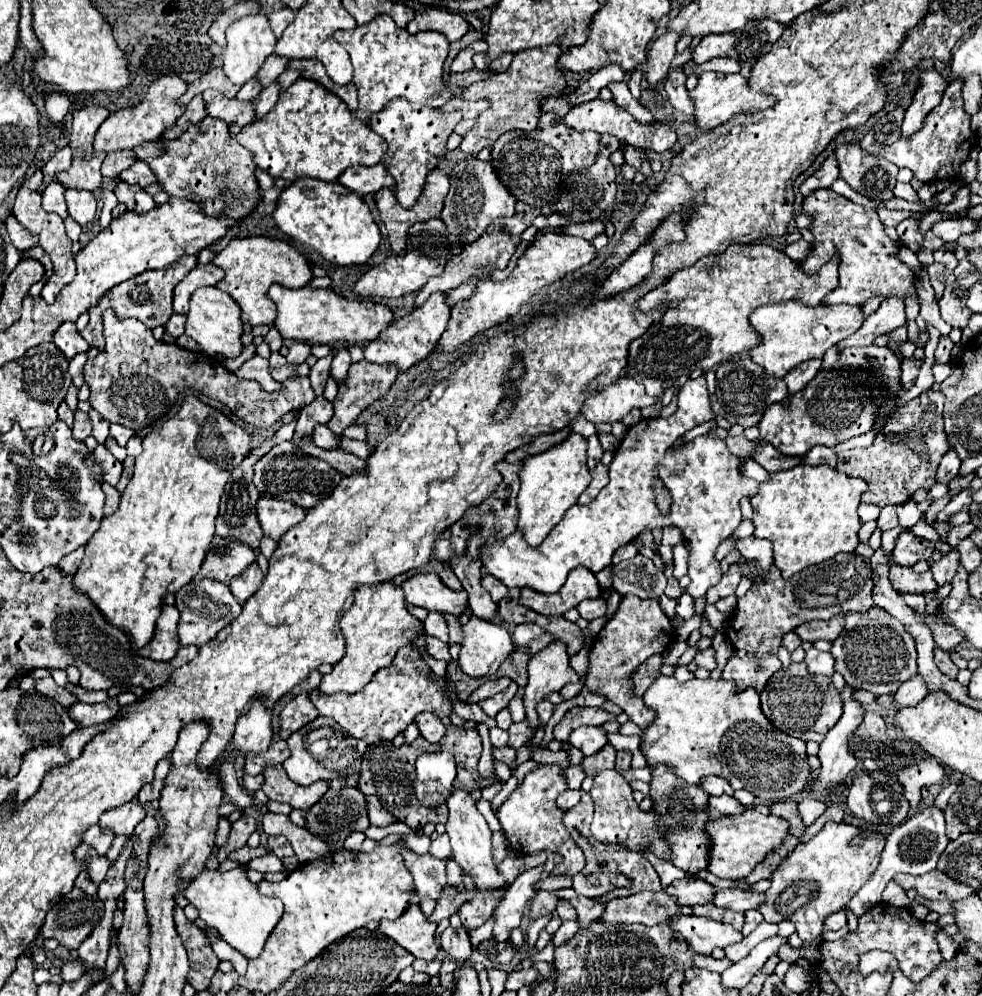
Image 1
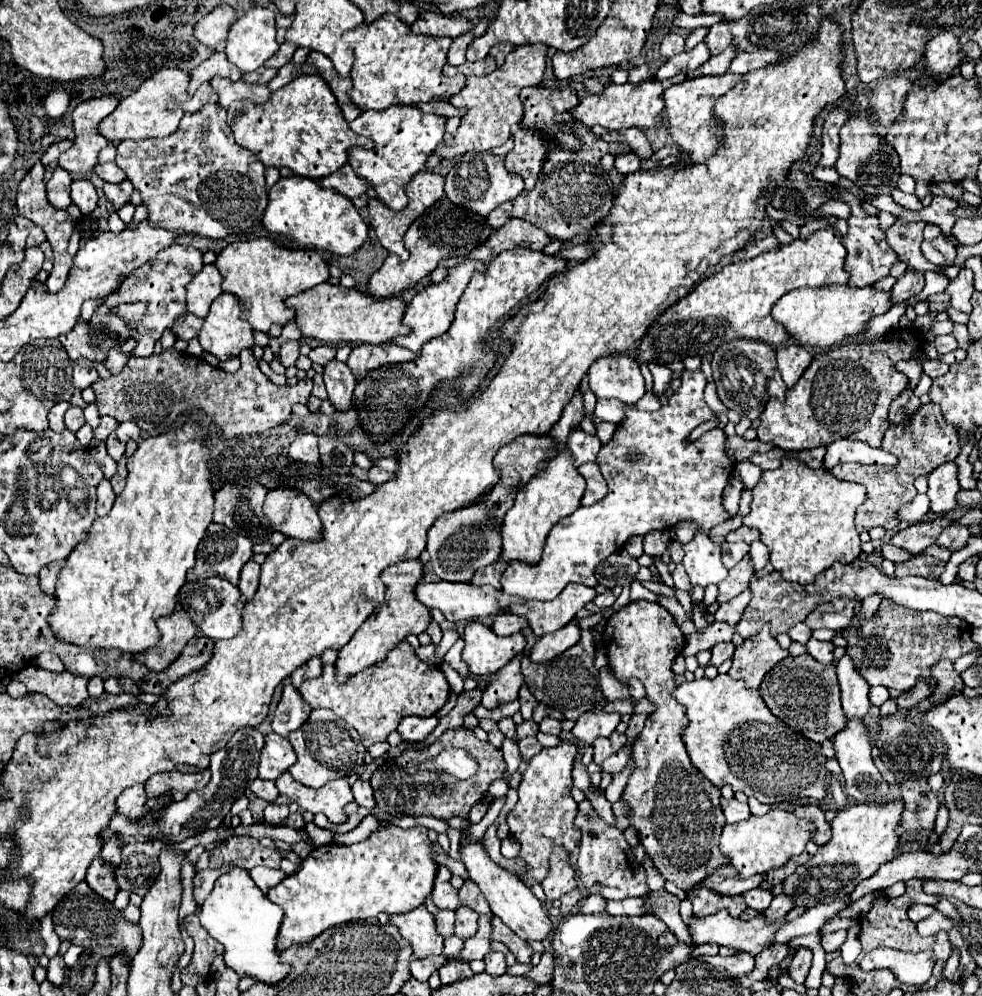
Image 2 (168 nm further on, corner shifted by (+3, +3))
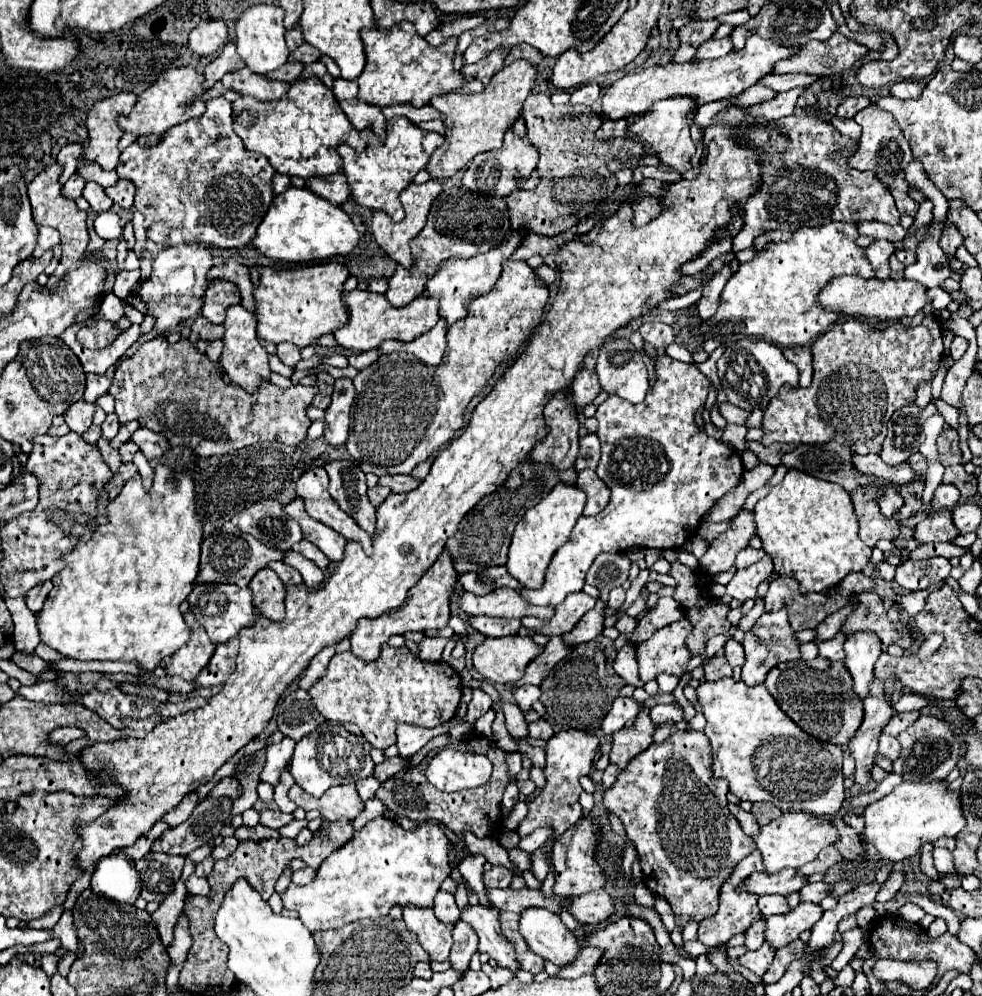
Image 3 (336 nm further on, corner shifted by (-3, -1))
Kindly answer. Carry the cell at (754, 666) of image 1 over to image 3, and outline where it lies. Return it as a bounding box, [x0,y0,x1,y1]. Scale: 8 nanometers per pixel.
[742,609,800,685]

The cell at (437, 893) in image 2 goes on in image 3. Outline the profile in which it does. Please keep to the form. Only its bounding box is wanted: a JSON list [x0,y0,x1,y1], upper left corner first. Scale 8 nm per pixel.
[462,905,520,973]

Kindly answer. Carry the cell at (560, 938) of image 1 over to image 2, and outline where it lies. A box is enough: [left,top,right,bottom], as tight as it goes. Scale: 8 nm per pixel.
[580,895,606,913]

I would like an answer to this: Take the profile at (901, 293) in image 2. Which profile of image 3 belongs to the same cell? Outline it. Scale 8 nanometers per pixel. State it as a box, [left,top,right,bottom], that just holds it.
[904,221,950,287]

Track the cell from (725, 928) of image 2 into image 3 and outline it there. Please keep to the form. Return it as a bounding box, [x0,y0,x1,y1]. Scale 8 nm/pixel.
[766,903,822,949]

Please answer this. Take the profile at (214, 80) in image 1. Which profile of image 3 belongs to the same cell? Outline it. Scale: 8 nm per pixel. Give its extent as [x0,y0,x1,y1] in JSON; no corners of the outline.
[204,41,244,89]

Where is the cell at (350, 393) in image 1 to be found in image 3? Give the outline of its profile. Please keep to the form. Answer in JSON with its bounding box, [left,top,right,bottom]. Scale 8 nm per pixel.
[378,319,448,367]

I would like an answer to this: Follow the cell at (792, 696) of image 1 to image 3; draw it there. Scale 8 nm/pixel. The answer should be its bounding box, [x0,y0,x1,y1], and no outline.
[764,657,862,745]

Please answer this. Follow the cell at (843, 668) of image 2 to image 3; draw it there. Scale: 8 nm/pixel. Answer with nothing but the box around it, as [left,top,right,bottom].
[844,631,882,699]

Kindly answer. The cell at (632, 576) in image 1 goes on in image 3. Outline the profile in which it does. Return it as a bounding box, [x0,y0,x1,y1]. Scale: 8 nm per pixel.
[586,553,630,593]

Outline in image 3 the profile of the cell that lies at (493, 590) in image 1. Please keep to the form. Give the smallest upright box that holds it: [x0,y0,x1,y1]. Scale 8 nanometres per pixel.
[458,567,520,595]

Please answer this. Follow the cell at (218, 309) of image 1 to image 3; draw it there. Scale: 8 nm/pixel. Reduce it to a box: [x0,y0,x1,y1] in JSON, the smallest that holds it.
[222,305,270,391]

